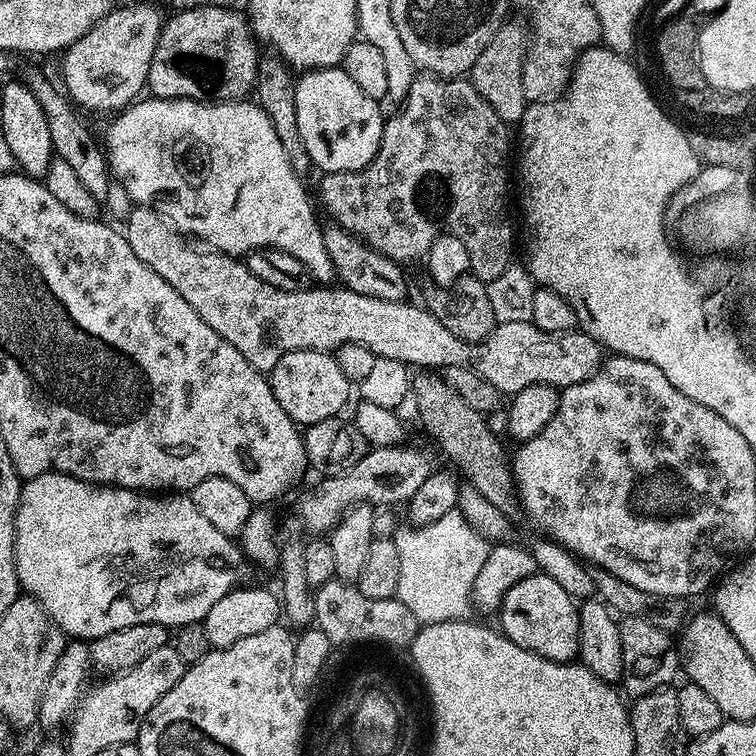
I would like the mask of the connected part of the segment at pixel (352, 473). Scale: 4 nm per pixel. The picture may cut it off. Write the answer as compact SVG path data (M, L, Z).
M407 443L386 446L385 448L369 447L364 457L359 458L354 463L352 469L342 476L325 476L320 480L321 484L313 492L304 492L300 496L300 501L296 504L296 516L301 524L311 535L320 536L329 533L337 523L344 517L344 513L356 504L401 504L407 505L409 500L414 498L414 494L421 489L422 482L434 471L432 460L420 448L408 448Z

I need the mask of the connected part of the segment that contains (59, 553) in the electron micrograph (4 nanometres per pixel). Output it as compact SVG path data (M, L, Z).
M43 472L27 477L20 485L18 510L14 518L14 562L21 589L40 603L42 610L46 610L48 617L62 629L65 637L91 642L102 638L102 634L114 634L114 630L126 630L126 626L138 626L142 622L163 624L169 630L180 629L186 623L203 622L206 614L210 614L210 606L214 606L218 598L222 598L241 583L240 571L243 570L244 564L246 565L246 557L233 537L222 534L222 530L217 530L198 511L191 495L149 494L144 490L91 484L67 476L65 472Z

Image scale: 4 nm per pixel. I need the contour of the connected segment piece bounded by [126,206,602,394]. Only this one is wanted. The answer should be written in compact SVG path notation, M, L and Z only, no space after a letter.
M147 206L133 207L130 218L126 222L126 235L130 242L130 250L138 254L138 258L158 278L166 278L170 286L194 310L198 310L198 318L210 326L250 366L254 366L260 372L268 374L275 363L288 351L310 350L331 353L343 344L357 344L366 346L378 358L390 358L394 362L402 362L409 366L415 366L422 370L443 370L450 366L462 366L463 364L474 366L482 378L502 394L515 394L526 390L526 386L535 384L548 384L551 388L563 390L590 378L600 369L602 363L602 349L600 343L593 336L588 336L582 331L563 332L562 334L546 334L546 330L538 330L531 320L526 322L506 322L497 324L495 330L479 344L467 344L462 338L450 334L446 326L427 307L419 303L408 304L404 300L383 300L382 298L370 298L366 294L354 294L346 287L335 286L309 286L303 292L287 292L278 290L277 286L256 278L247 268L243 259L228 256L225 252L208 250L203 252L200 248L191 248L176 232L169 221L165 220L160 213Z

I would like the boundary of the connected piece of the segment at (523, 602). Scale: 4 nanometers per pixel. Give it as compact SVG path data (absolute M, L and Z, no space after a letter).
M537 574L530 578L522 578L522 582L506 590L504 600L500 603L498 628L510 642L547 660L567 664L575 661L580 654L578 650L579 613L577 601L566 590L562 590L553 578Z

